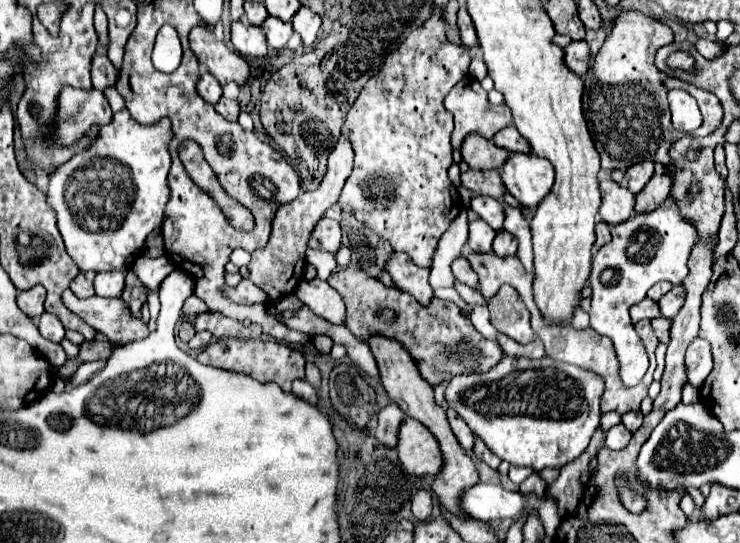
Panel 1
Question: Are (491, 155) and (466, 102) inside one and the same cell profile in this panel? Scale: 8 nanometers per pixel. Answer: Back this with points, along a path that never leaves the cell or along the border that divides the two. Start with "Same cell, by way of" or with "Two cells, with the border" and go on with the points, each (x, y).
Two cells, with the border (460, 150), (467, 134), (471, 134), (471, 132), (479, 133), (481, 136), (486, 137), (486, 139), (492, 140)

